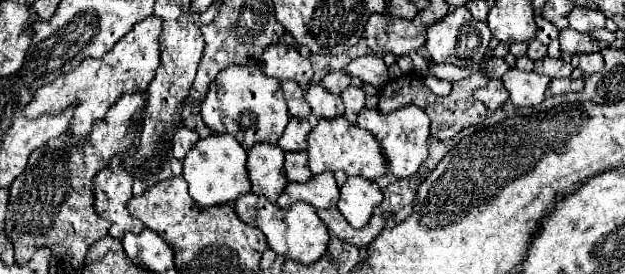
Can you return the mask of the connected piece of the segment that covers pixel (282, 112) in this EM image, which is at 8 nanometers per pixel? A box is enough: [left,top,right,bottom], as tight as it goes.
[201,65,289,151]

